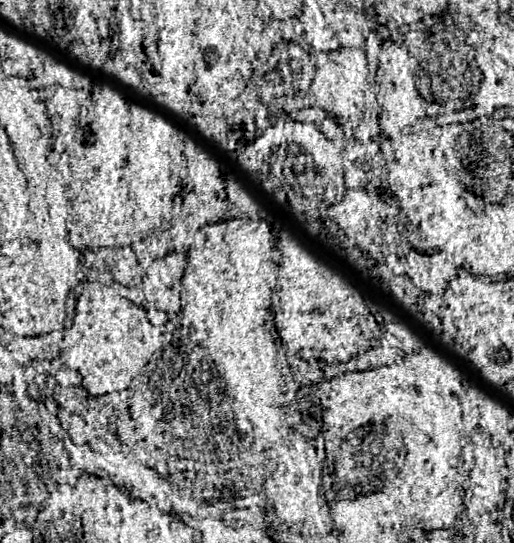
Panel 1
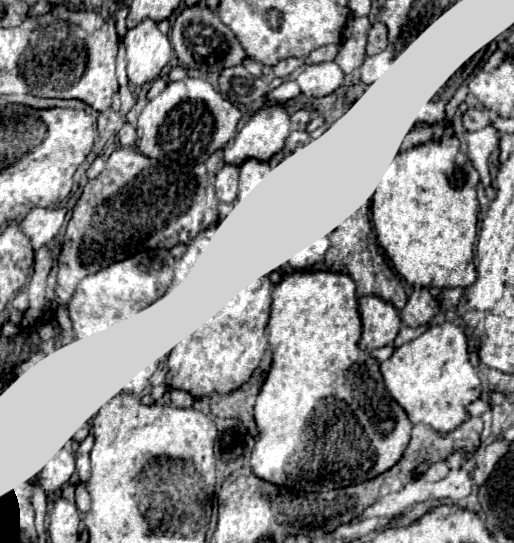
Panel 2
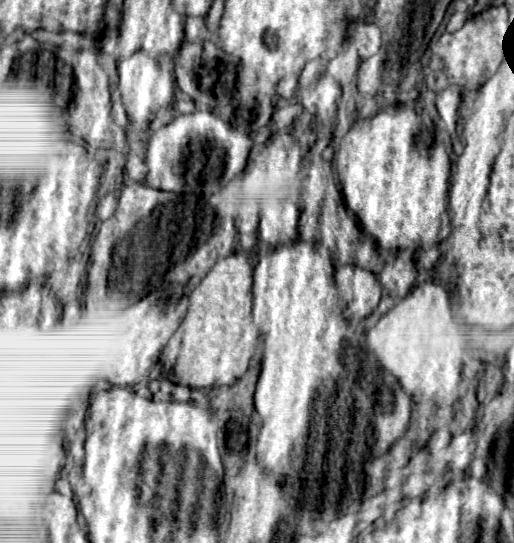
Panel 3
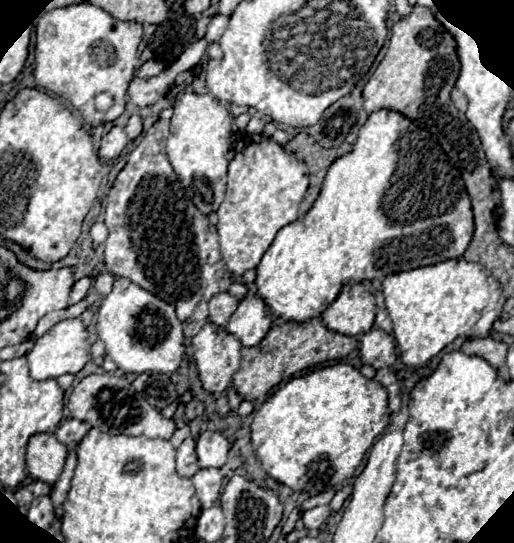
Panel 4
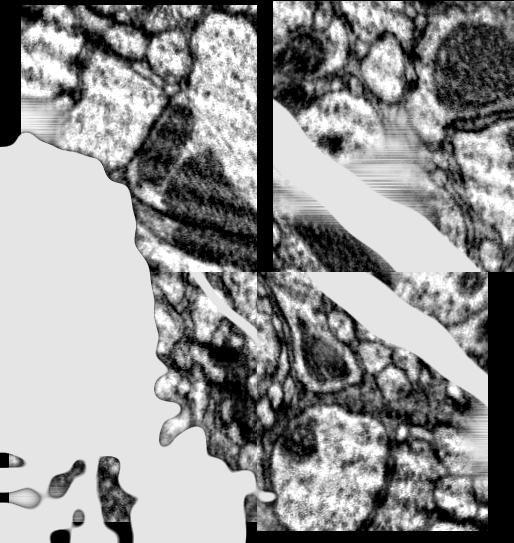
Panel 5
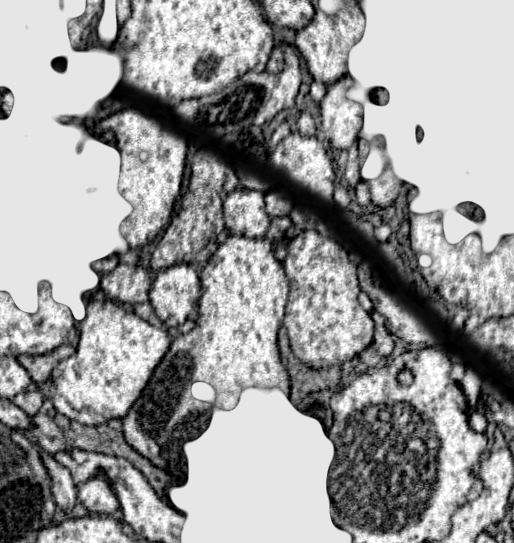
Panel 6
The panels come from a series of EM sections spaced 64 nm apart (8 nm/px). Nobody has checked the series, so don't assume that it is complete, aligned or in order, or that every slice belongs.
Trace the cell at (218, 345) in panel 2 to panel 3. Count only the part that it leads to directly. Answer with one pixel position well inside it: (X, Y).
(212, 348)

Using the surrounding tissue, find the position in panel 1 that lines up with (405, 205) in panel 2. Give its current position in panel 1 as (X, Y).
(143, 161)

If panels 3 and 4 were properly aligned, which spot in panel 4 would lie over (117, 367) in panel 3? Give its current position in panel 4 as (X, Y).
(200, 112)

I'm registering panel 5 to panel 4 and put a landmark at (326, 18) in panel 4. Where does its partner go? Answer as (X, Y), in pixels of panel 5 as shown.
(116, 496)

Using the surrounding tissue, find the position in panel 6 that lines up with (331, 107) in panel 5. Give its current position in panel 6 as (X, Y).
(278, 154)

